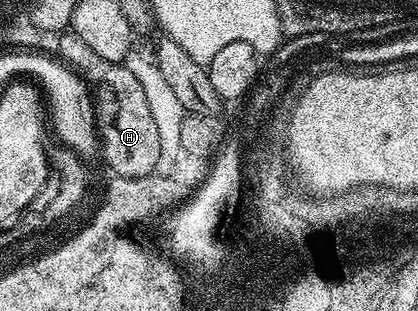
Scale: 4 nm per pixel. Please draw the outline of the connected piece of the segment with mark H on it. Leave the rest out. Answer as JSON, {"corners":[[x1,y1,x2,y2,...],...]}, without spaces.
{"corners":[[82,42,80,48,68,50,66,64,86,83,91,93,98,148,102,156,104,152,104,160,113,168,113,173,116,176,153,175,157,171,162,143,139,80,123,62,106,62,106,58,94,54,86,42]]}

